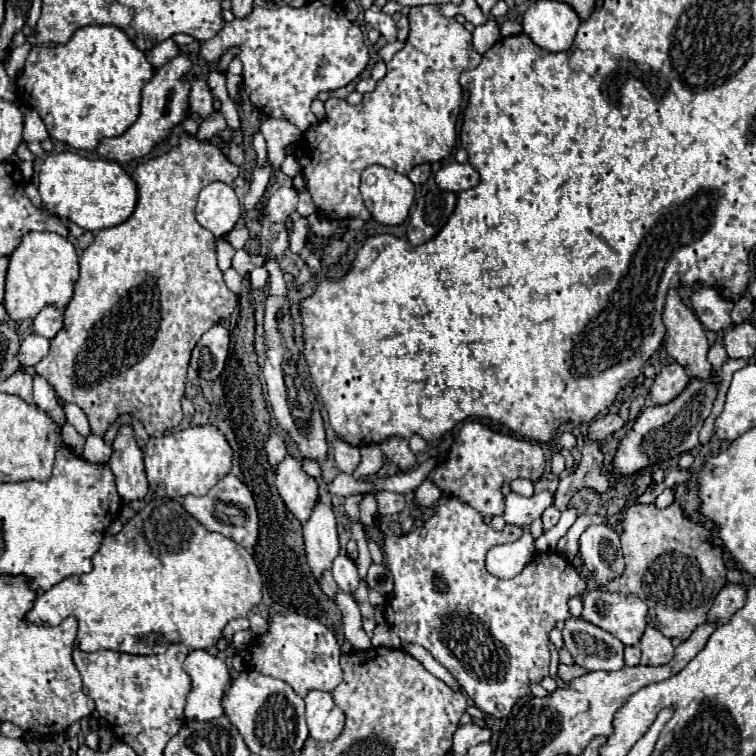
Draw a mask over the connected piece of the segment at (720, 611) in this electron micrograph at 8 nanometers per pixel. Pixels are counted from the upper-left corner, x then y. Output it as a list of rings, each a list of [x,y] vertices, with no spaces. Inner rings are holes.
[[[727,582],[715,596],[715,602],[709,610],[709,620],[715,620],[717,624],[725,624],[745,604],[745,596],[747,596],[745,584]]]

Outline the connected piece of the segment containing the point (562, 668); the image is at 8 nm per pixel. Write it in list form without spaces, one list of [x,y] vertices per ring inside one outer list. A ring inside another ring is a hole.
[[[559,664],[559,670],[557,670],[557,674],[559,674],[559,678],[561,680],[565,680],[565,682],[569,682],[571,678],[575,678],[575,676],[581,676],[583,672],[587,672],[585,668],[579,668],[577,664]]]

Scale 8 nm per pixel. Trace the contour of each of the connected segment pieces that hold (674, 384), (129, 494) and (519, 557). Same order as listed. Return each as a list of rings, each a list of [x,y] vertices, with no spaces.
[[[677,362],[663,366],[663,370],[657,374],[657,378],[651,386],[653,404],[671,402],[675,396],[679,396],[683,392],[683,388],[689,384],[689,380],[691,378],[685,374],[685,370]]]
[[[123,426],[113,442],[109,468],[115,474],[117,492],[125,502],[141,500],[147,494],[143,452],[139,450],[131,426]]]
[[[525,532],[517,542],[493,546],[487,552],[487,570],[497,578],[513,578],[525,568],[533,554],[533,536]]]

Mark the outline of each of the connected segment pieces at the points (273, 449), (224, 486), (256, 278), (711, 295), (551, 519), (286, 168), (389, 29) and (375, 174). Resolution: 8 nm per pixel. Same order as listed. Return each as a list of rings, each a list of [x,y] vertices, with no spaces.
[[[273,434],[273,436],[267,440],[267,444],[265,444],[265,452],[267,452],[267,458],[269,458],[269,462],[273,464],[273,468],[277,468],[279,460],[283,460],[283,456],[287,454],[285,436]]]
[[[227,474],[225,478],[221,478],[205,496],[191,496],[191,494],[187,494],[185,500],[183,500],[183,506],[205,528],[211,528],[211,532],[225,534],[227,538],[235,540],[237,544],[245,546],[247,550],[253,550],[253,546],[257,542],[257,534],[259,534],[259,530],[257,530],[259,528],[257,508],[255,508],[253,494],[249,492],[249,488],[235,474]]]
[[[263,266],[255,268],[251,274],[249,274],[249,282],[253,286],[253,290],[263,290],[265,284],[267,284],[267,270]]]
[[[699,288],[697,292],[693,292],[691,302],[693,302],[697,318],[701,320],[701,324],[707,330],[719,332],[733,324],[731,316],[729,316],[733,304],[729,300],[721,298],[715,288]]]
[[[555,506],[547,508],[547,510],[541,514],[541,520],[543,520],[543,530],[549,530],[549,528],[553,528],[553,526],[557,524],[559,516],[561,516],[561,512],[559,512]]]
[[[287,156],[285,158],[285,162],[283,162],[283,166],[281,166],[281,172],[283,174],[287,174],[289,178],[293,178],[293,176],[297,176],[299,172],[301,172],[301,164],[295,160],[295,156]]]
[[[369,8],[369,10],[365,10],[365,22],[371,24],[375,30],[379,30],[387,38],[387,42],[397,40],[397,28],[395,28],[395,22],[389,14],[383,14],[377,8]]]
[[[373,164],[373,166],[365,168],[361,174],[361,194],[363,194],[363,202],[365,202],[367,210],[371,212],[371,220],[385,224],[385,226],[399,226],[405,222],[405,218],[409,214],[409,208],[415,198],[415,188],[413,188],[413,182],[405,174],[399,174],[391,168]]]

